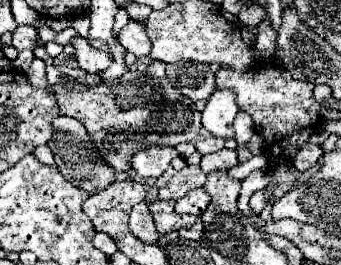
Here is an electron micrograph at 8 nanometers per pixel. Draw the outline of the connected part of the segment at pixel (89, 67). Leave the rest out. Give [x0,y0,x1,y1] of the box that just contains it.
[72,36,112,74]

